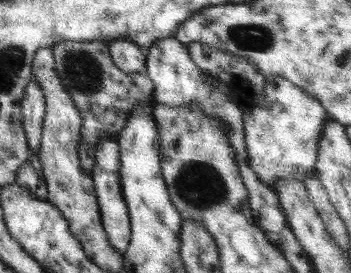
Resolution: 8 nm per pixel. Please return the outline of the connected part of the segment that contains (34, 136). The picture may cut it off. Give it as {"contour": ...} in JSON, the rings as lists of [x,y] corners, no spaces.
{"contour":[[[31,75],[31,82],[24,91],[23,98],[23,127],[27,133],[28,148],[31,154],[39,155],[42,138],[42,126],[45,119],[45,100],[42,87],[38,87],[38,81]]]}

